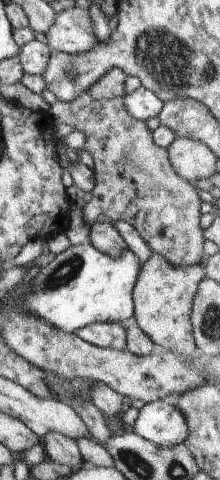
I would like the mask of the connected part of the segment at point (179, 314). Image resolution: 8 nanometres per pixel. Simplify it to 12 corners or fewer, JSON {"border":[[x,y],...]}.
{"border":[[155,254],[132,289],[137,327],[152,343],[196,353],[190,309],[203,277]]}

